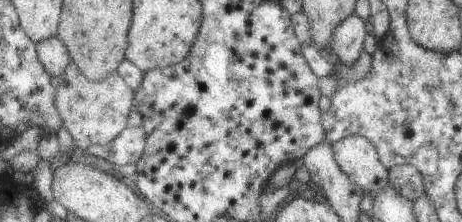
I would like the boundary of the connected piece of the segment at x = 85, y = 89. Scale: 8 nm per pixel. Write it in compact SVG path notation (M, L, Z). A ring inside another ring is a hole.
M72 61L59 79L56 105L65 120L65 127L83 151L91 145L109 144L130 126L130 114L136 109L137 93L125 82L119 71L112 72L105 80L93 82L82 73L79 65Z

